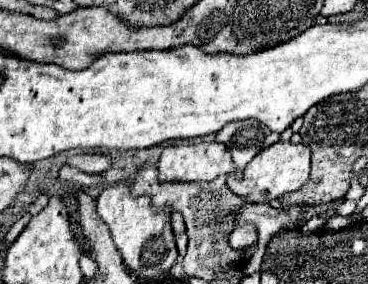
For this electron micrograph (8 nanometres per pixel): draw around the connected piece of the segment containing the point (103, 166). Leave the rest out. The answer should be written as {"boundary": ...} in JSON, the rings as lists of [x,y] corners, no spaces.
{"boundary":[[[84,153],[70,157],[68,165],[74,165],[84,173],[104,173],[112,165],[112,157],[100,153]]]}

